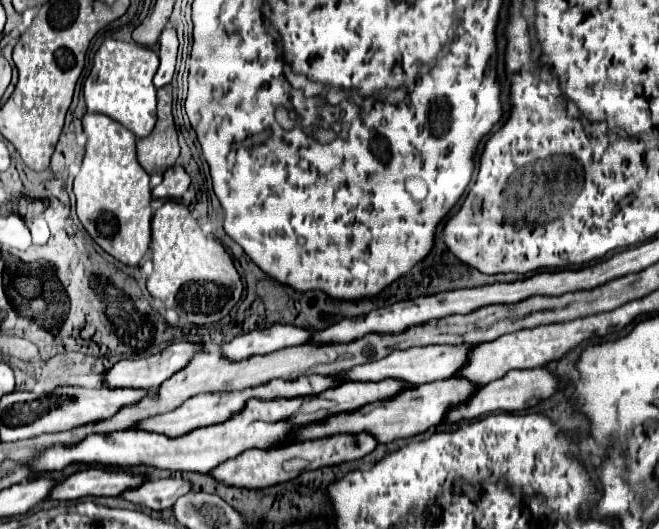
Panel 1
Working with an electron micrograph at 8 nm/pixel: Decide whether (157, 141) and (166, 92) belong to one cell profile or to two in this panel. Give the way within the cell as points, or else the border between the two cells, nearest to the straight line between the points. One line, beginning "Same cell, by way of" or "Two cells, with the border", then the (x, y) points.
Same cell, by way of (164, 116)

